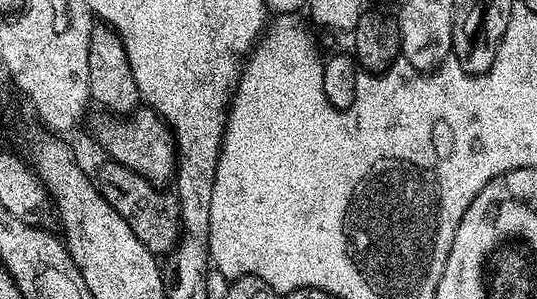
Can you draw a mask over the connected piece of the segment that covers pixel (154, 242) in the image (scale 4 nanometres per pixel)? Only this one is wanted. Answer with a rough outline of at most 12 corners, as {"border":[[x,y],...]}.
{"border":[[113,161],[96,182],[140,245],[177,245],[177,198]]}

